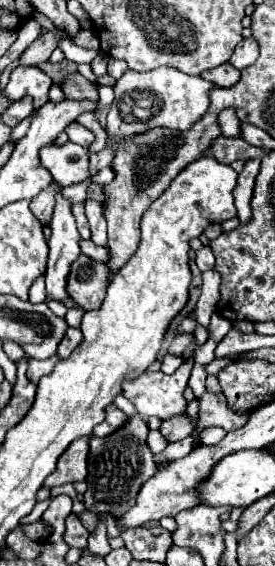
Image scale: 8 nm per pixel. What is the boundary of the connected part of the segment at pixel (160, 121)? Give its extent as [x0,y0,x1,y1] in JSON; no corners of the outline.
[61,68,215,204]

